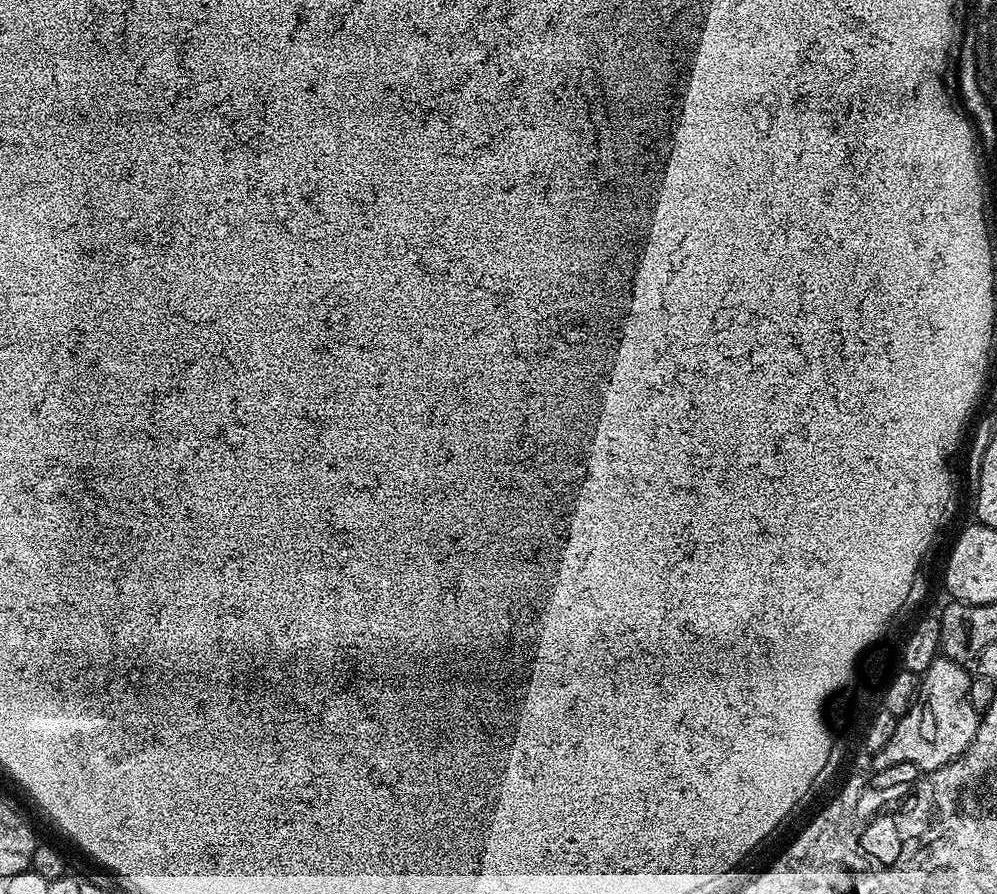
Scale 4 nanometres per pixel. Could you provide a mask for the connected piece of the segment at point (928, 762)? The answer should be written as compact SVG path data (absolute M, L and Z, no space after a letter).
M937 660L924 672L915 700L897 719L890 741L871 755L873 771L902 761L910 762L922 772L936 770L959 759L971 747L981 719L968 698L972 676L964 672L942 672L941 664Z

